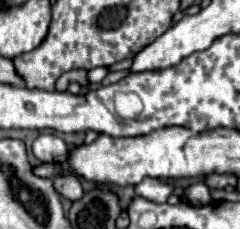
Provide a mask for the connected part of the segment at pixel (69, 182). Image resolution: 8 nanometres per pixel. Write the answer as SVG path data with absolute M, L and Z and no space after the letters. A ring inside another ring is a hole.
M59 172L55 178L53 178L53 184L57 188L57 192L65 198L69 198L71 202L73 200L79 200L83 196L83 186L79 182L79 178L75 174L65 174L65 172Z

